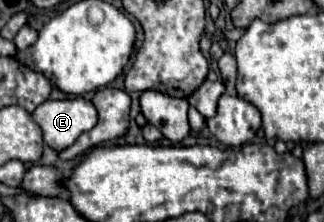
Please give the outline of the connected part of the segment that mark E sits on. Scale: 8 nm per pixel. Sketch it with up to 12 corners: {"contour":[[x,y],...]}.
{"contour":[[84,97],[48,99],[32,119],[44,143],[64,151],[96,125],[98,113]]}

